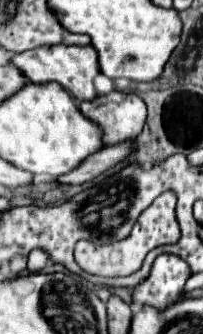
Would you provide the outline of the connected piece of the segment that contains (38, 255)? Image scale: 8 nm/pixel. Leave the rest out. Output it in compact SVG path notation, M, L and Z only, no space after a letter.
M32 249L30 255L28 255L28 271L40 271L46 263L48 263L48 255L44 249Z

